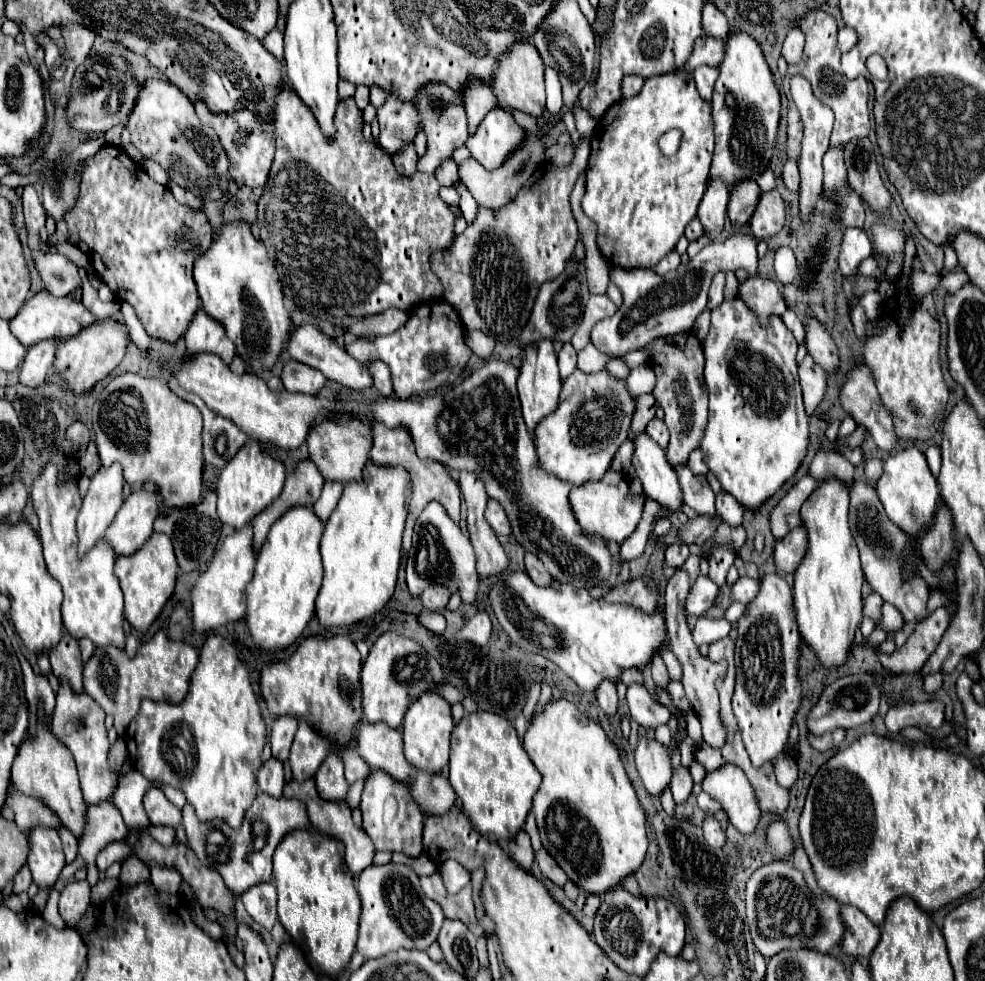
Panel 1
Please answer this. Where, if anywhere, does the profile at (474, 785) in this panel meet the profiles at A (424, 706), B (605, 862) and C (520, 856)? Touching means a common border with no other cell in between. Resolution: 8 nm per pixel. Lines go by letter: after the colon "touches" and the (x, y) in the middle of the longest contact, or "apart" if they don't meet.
A: touches (450, 746)
B: touches (536, 768)
C: touches (515, 835)

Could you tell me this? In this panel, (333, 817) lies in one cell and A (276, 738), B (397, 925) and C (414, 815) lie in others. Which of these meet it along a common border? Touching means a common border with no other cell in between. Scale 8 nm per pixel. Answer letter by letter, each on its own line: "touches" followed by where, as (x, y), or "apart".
A: apart
B: touches (363, 870)
C: touches (369, 839)

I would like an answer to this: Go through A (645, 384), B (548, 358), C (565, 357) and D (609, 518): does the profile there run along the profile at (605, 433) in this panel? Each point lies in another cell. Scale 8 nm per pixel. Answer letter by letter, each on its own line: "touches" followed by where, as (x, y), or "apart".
A: touches (628, 390)
B: touches (552, 411)
C: touches (569, 374)
D: touches (592, 481)

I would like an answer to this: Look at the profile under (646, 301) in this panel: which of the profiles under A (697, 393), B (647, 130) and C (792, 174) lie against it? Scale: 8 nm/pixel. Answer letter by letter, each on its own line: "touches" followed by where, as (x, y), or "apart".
A: touches (670, 336)
B: touches (630, 268)
C: apart

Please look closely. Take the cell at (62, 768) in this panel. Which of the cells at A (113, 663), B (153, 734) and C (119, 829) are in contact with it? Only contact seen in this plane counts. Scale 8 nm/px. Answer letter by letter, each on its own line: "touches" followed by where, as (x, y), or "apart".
A: apart
B: apart
C: touches (84, 822)

